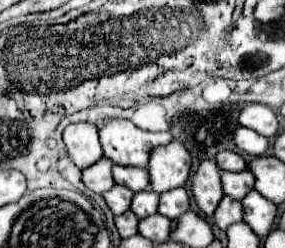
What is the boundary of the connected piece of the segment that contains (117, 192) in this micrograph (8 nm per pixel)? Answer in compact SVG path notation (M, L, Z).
M113 186L111 190L107 190L103 194L103 198L105 198L107 206L111 208L111 212L119 216L119 214L129 210L129 202L133 198L133 192L129 188L125 188L125 186Z

